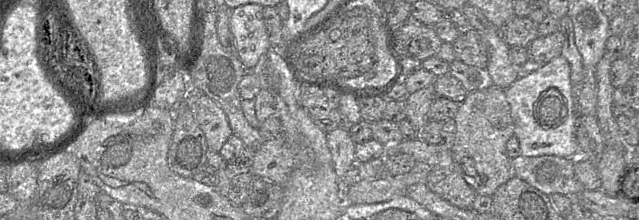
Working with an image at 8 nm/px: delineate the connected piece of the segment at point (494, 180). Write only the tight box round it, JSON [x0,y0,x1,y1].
[451,82,514,197]

